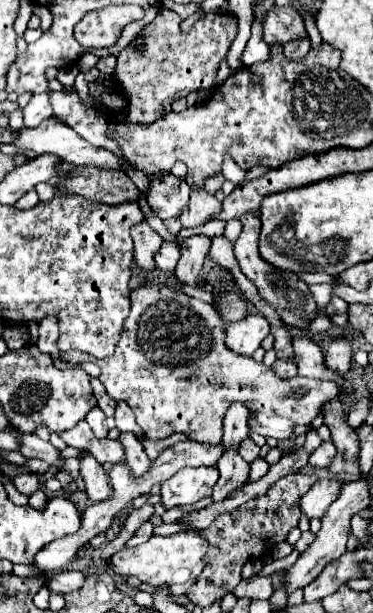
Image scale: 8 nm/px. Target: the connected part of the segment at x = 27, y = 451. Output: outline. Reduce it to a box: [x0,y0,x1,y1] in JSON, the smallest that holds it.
[19,434,63,470]

